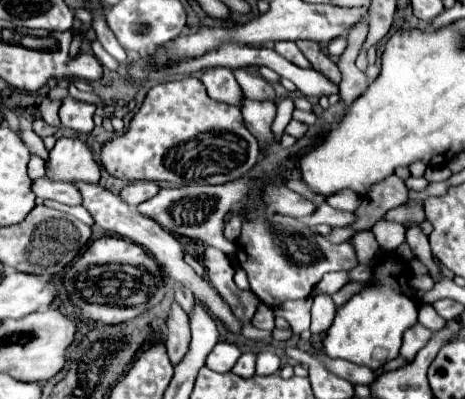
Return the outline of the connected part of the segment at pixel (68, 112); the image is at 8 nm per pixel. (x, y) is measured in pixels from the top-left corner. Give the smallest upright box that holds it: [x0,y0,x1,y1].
[59,99,95,133]

